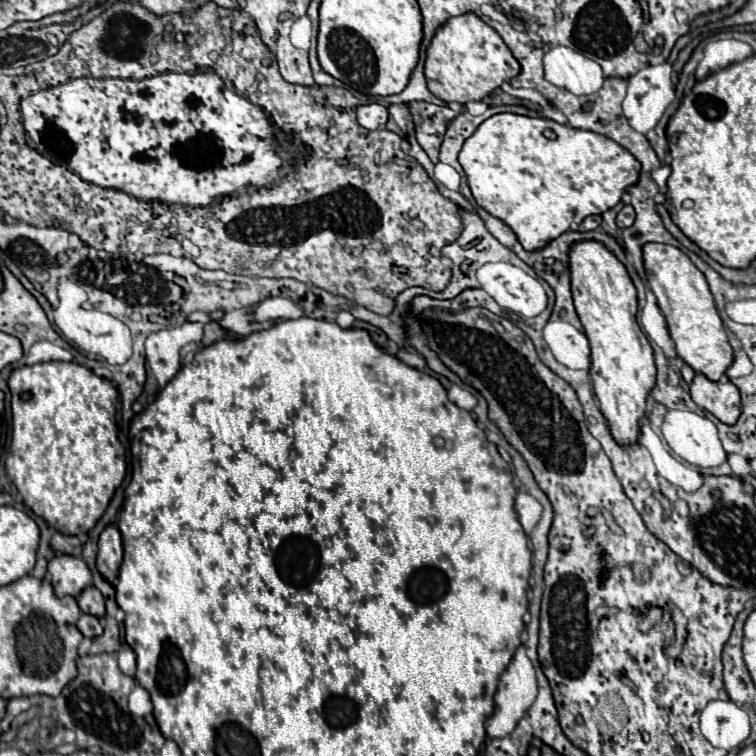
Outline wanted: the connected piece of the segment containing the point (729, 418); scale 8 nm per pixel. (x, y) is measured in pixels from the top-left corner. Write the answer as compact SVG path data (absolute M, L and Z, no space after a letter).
M696 374L690 396L698 408L714 414L722 424L736 424L740 416L740 392L728 378L712 382L706 376Z

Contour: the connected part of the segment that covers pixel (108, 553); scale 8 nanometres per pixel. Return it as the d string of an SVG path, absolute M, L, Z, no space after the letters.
M112 524L112 526L106 526L104 532L100 534L96 568L108 584L114 584L120 564L122 564L122 536L118 528Z

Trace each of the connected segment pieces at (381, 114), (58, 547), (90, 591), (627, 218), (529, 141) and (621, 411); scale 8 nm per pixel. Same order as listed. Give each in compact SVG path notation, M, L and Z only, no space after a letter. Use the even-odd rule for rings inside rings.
M368 104L368 106L358 106L356 108L358 114L358 122L360 126L368 128L368 130L378 130L378 128L386 128L388 124L388 110L380 104Z
M54 532L54 536L52 536L52 548L56 552L70 554L70 556L80 556L82 554L82 542L76 536L60 534L60 532Z
M94 586L84 588L84 592L78 596L78 606L82 612L92 614L92 616L104 616L104 612L106 612L104 610L104 598Z
M624 206L624 208L618 212L618 216L616 216L616 224L618 224L620 230L630 228L630 226L634 224L634 208L632 208L632 206Z
M496 114L484 120L464 142L458 162L466 172L468 186L478 206L482 206L494 218L500 218L528 252L536 252L544 248L548 240L556 240L556 236L574 230L584 218L600 216L614 208L622 200L622 194L636 186L640 178L640 162L614 140L596 132L556 124L546 118L528 118L516 114ZM546 128L552 128L558 138L546 140L542 134Z
M576 242L570 248L570 276L572 276L574 306L576 306L576 312L580 316L584 334L586 334L586 338L590 342L590 350L592 350L590 376L592 376L594 394L600 402L600 412L608 424L608 430L612 432L612 438L620 446L638 444L640 424L642 424L642 418L646 416L646 398L656 384L656 366L654 366L652 346L636 322L636 310L638 310L636 288L628 276L626 268L600 242Z

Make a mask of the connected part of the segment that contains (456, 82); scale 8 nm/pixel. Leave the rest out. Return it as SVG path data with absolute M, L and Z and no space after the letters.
M462 14L450 18L436 30L428 46L424 74L428 80L428 90L436 98L446 104L458 102L464 106L472 100L484 100L498 90L502 82L516 78L520 74L520 64L494 28L484 24L476 14Z

